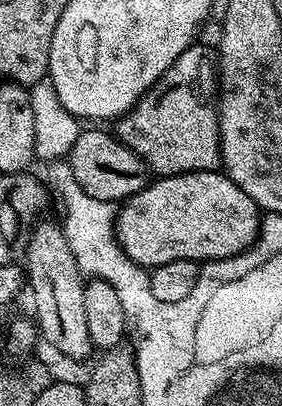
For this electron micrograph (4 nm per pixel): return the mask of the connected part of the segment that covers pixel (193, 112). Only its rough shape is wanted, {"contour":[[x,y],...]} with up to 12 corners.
{"contour":[[197,43],[114,125],[160,177],[221,168],[218,65]]}

